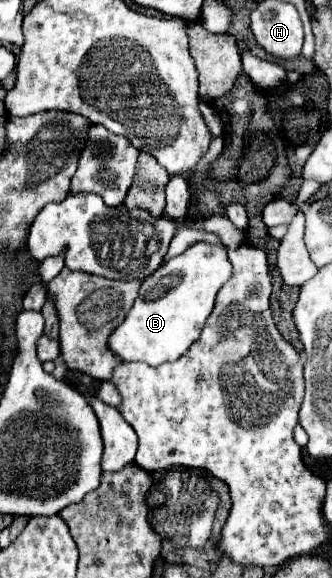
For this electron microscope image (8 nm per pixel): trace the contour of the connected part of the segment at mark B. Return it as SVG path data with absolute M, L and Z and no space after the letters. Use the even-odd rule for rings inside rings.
M197 241L185 249L185 253L163 263L153 275L149 275L139 297L127 313L125 321L109 337L109 349L123 361L143 361L157 367L167 361L177 361L181 353L197 341L207 317L215 307L215 297L221 287L233 277L233 265L223 245L209 245Z

